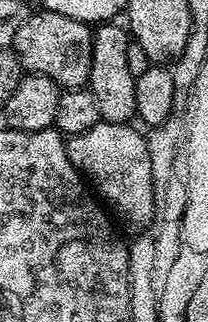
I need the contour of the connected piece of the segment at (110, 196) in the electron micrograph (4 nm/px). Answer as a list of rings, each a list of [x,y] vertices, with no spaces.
[[[100,121],[98,124],[94,124],[94,128],[89,128],[86,132],[71,135],[67,139],[66,145],[74,168],[87,179],[91,189],[102,199],[103,205],[114,215],[115,221],[121,227],[123,227],[122,225],[129,226],[134,230],[133,232],[141,232],[147,229],[151,221],[154,220],[154,181],[150,168],[147,137],[143,133],[140,135],[134,127],[135,125],[126,122]]]

